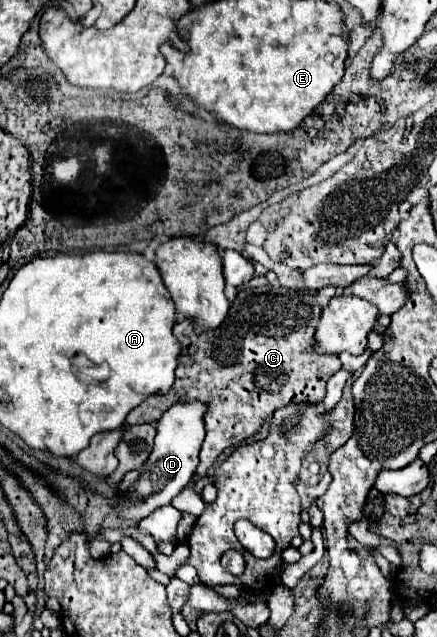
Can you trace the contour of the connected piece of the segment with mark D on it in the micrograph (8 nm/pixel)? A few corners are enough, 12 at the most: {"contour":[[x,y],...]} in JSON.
{"contour":[[172,406],[148,460],[118,484],[120,518],[140,522],[190,482],[204,406]]}

